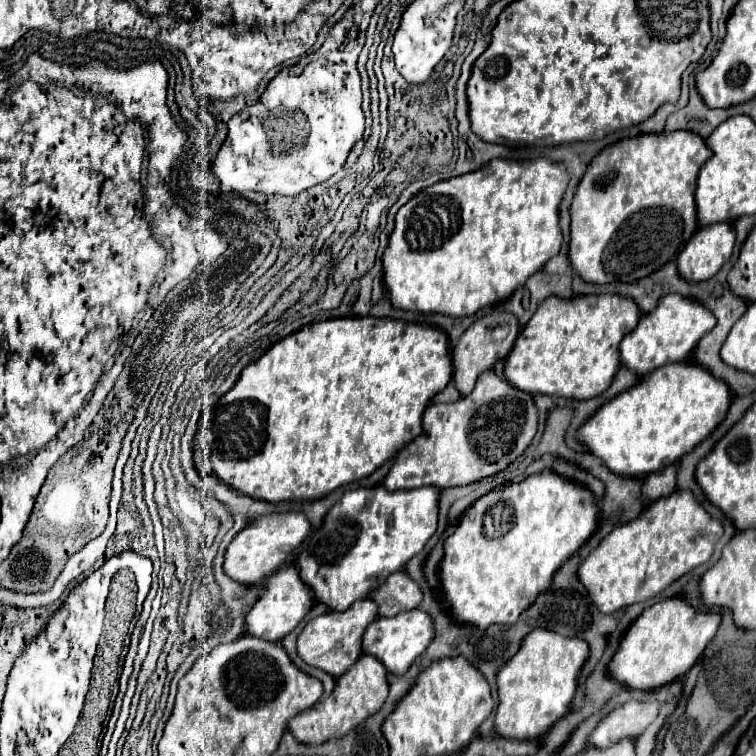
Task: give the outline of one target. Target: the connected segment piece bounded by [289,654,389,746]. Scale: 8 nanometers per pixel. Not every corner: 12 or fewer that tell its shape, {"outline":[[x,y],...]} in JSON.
{"outline":[[363,654],[331,696],[289,730],[311,746],[349,734],[379,712],[389,682]]}

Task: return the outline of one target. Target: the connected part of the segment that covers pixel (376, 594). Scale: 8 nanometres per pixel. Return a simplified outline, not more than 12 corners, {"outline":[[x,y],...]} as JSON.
{"outline":[[401,570],[373,590],[379,616],[417,608],[421,586]]}

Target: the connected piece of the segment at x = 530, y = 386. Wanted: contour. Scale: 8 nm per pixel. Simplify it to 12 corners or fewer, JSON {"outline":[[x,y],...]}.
{"outline":[[545,298],[505,362],[529,394],[589,400],[639,324],[633,298]]}

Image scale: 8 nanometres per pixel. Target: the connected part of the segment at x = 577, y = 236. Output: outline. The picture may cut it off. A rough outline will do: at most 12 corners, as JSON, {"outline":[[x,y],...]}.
{"outline":[[689,130],[603,148],[571,204],[569,260],[637,282],[697,230],[711,156]]}

